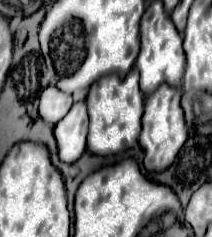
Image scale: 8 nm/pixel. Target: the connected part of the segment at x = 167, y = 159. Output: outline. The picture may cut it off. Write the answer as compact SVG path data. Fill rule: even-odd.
M160 86L156 92L146 96L146 108L142 116L142 134L138 142L146 152L144 168L148 172L166 170L174 162L182 144L188 138L188 126L186 126L184 112L180 106L180 96L182 96L180 88L174 88L174 86Z

